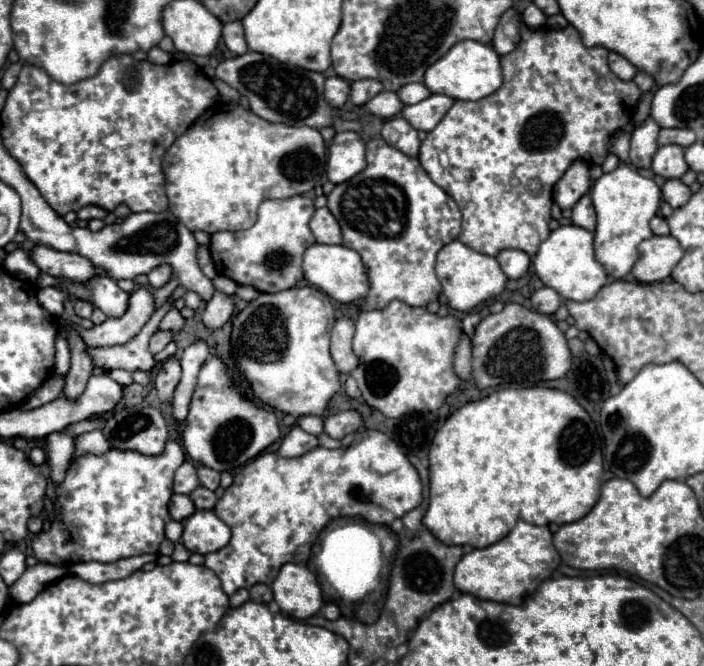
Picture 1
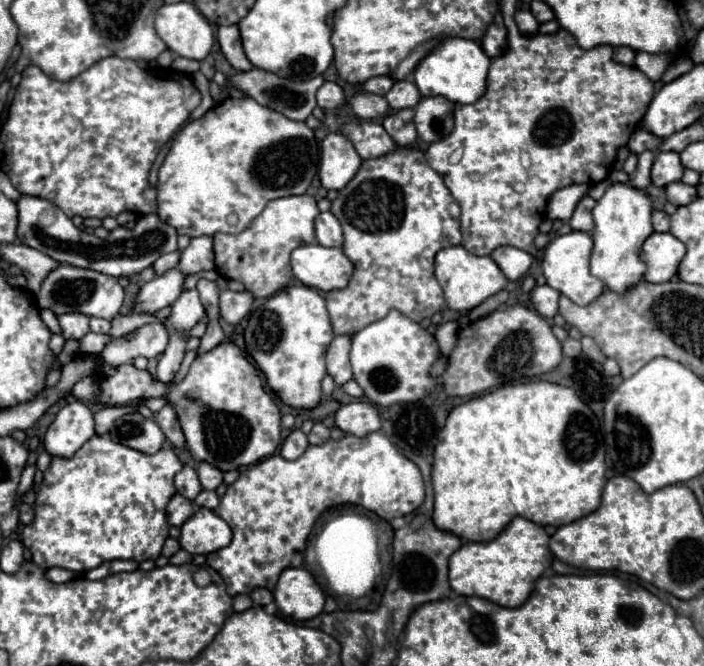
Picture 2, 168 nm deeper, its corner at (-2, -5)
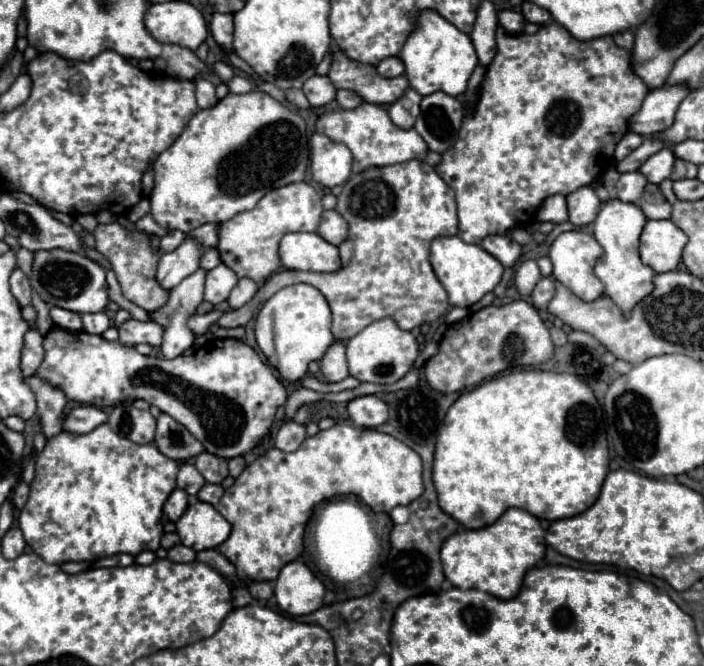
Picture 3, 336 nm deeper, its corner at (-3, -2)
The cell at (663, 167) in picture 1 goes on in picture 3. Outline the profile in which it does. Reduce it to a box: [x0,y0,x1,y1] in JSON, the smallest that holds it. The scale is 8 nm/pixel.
[638,148,676,184]

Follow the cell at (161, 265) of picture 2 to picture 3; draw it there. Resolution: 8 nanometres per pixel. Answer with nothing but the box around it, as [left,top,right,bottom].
[160,230,186,252]

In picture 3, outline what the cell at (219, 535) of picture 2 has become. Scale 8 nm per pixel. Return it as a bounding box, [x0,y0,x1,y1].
[176,500,230,552]

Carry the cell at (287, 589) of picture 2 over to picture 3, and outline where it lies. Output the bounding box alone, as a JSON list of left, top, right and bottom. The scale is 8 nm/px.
[274,562,325,616]

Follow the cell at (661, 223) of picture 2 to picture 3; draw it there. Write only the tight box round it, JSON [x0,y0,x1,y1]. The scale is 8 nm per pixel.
[638,184,672,220]

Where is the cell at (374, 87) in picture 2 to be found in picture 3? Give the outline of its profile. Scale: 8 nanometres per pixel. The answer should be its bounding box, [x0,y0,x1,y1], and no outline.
[376,56,404,78]

